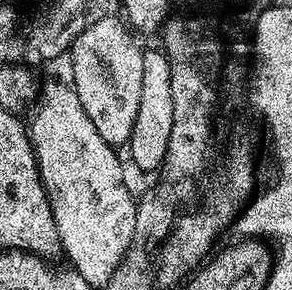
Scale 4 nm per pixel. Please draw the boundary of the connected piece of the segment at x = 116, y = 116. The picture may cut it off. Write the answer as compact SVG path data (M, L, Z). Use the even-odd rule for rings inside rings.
M109 16L92 22L92 26L76 38L68 53L70 72L74 75L72 87L80 98L80 106L84 106L84 114L92 118L92 126L96 126L100 138L115 146L129 145L136 114L140 111L146 52L137 39L125 19Z

